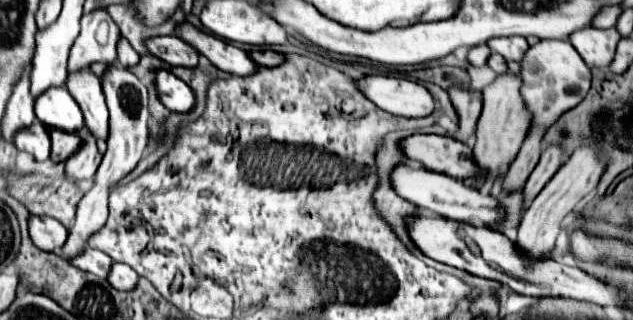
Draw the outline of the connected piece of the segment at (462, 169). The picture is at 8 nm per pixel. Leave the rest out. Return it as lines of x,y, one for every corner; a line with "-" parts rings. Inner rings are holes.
411,135
399,143
403,155
419,161
423,167
445,173
455,179
469,179
479,173
471,159
471,149
451,137
439,135

